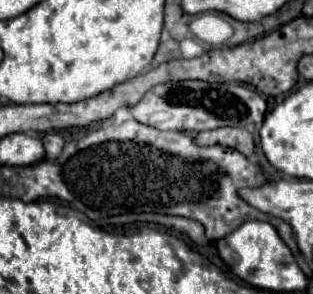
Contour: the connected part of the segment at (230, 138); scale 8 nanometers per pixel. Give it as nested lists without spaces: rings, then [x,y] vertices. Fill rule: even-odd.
[[[215,128],[209,132],[195,134],[195,144],[199,146],[227,146],[233,150],[239,150],[245,156],[253,154],[253,136],[245,128]]]

